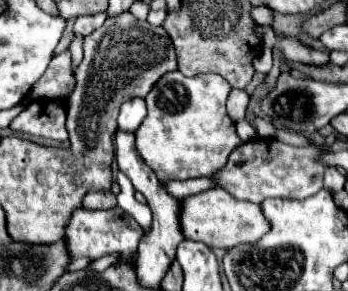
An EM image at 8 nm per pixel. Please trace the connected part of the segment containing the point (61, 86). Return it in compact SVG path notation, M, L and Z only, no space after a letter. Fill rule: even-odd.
M71 52L55 56L45 74L31 88L31 98L67 98L75 88L75 74L71 64Z

